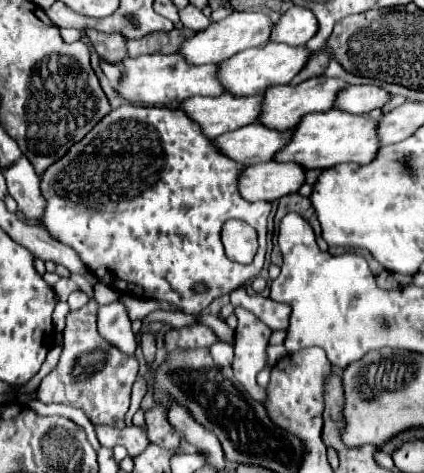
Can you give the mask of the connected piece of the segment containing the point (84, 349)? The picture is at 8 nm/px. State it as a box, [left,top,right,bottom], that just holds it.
[38,297,138,429]

